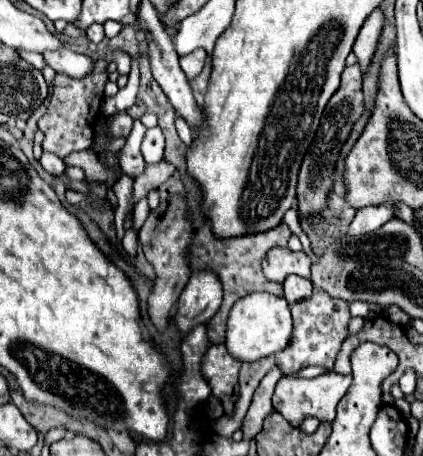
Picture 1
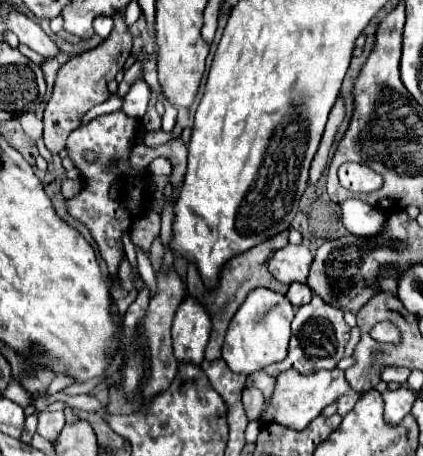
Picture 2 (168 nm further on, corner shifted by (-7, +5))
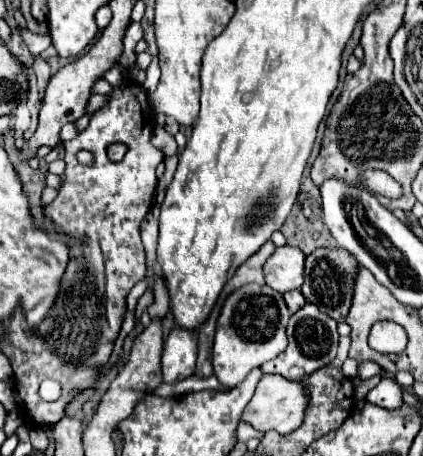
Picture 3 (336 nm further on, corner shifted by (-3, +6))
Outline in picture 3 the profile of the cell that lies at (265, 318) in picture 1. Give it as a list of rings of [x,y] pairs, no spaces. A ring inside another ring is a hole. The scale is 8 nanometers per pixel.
[[[247,284],[235,290],[223,304],[217,320],[215,344],[213,344],[213,370],[215,376],[229,388],[235,388],[253,370],[279,356],[287,348],[285,326],[289,310],[283,294],[261,284]]]

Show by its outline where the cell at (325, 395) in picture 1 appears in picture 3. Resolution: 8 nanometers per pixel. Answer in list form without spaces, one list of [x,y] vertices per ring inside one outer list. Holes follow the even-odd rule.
[[[263,374],[241,420],[249,422],[255,430],[261,430],[261,432],[277,430],[279,434],[289,434],[303,424],[307,406],[309,406],[309,394],[303,382],[291,382],[279,374]]]

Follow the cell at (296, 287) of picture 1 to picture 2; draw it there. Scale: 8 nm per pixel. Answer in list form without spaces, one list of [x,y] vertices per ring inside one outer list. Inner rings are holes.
[[[291,283],[289,285],[289,291],[287,291],[287,299],[295,305],[295,307],[301,307],[301,305],[307,305],[311,301],[313,293],[309,291],[307,285],[303,283]]]

